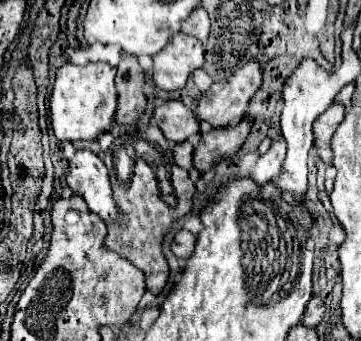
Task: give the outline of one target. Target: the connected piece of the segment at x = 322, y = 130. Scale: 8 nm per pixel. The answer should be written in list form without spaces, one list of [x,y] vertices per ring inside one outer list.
[[[331,104],[313,124],[313,134],[315,134],[315,148],[319,152],[319,158],[329,162],[333,158],[331,154],[331,136],[337,130],[337,126],[343,120],[343,106]]]

